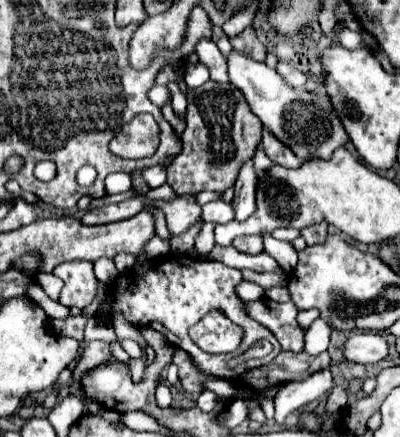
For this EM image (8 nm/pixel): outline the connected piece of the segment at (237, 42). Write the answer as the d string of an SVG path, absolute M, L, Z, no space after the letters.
M253 26L245 28L241 34L229 38L229 40L231 40L233 50L237 50L237 52L241 52L241 54L245 54L245 56L257 60L257 62L263 62L263 60L265 60L265 52L267 52L267 50L265 50L265 46L259 42L259 38L257 38Z

